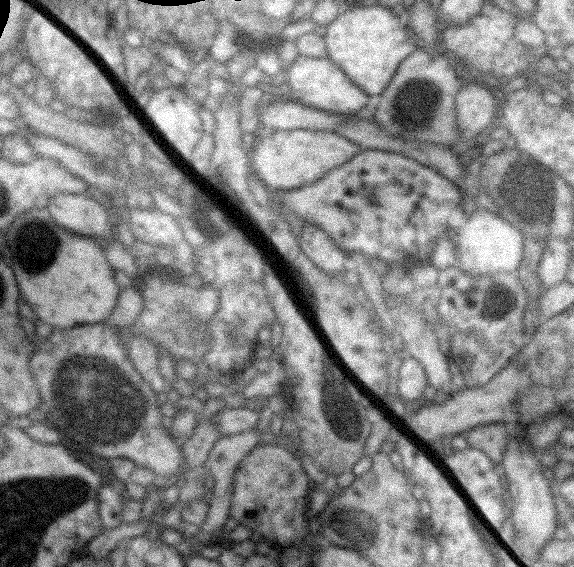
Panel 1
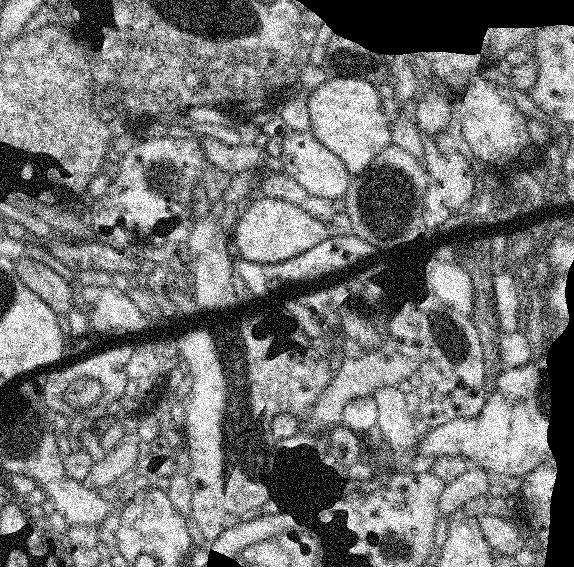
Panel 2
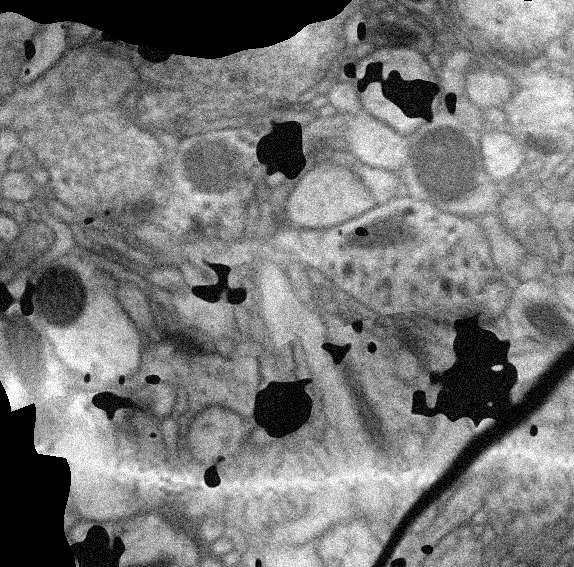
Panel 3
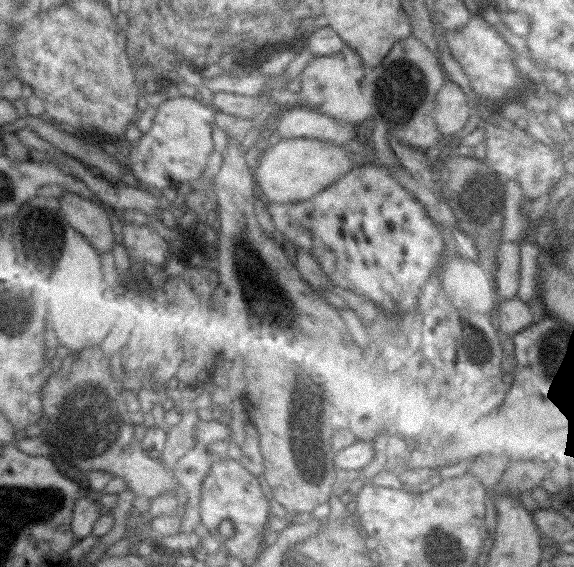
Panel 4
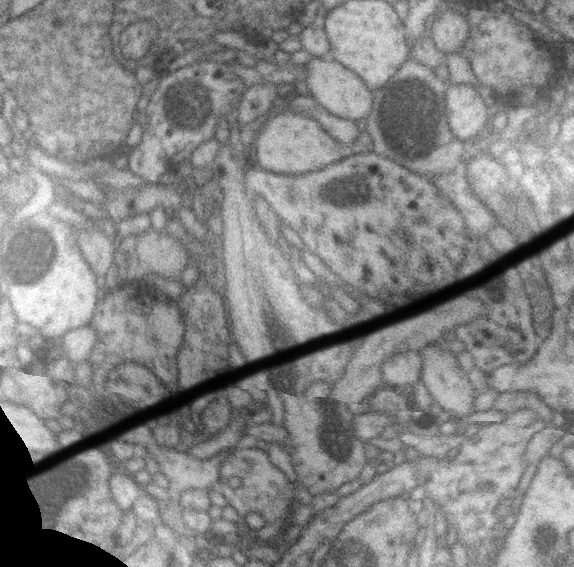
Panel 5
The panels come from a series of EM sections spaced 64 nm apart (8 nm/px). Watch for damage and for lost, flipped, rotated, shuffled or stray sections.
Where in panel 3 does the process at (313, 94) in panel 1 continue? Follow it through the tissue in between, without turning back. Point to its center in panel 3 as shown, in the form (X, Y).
(367, 139)

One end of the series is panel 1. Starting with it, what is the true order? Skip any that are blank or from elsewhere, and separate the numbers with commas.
1, 4, 2, 5, 3

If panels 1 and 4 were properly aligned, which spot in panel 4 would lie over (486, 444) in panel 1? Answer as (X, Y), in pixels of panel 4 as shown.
(477, 476)

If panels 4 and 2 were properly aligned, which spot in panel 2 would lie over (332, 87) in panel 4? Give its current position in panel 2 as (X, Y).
(300, 159)

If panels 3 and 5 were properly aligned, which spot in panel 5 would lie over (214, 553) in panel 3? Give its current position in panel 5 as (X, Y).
(128, 469)

